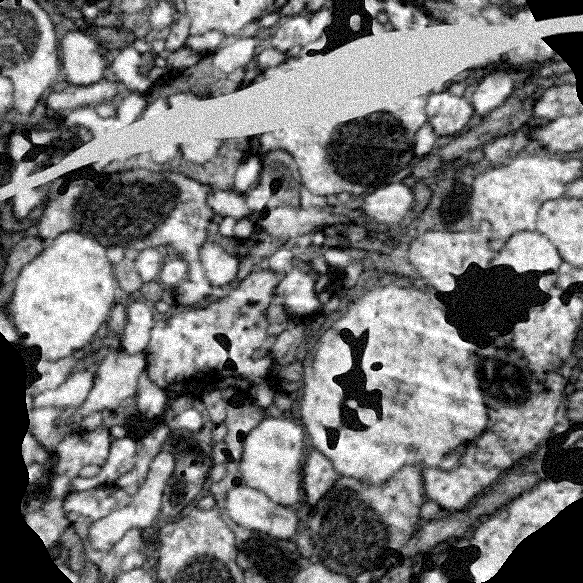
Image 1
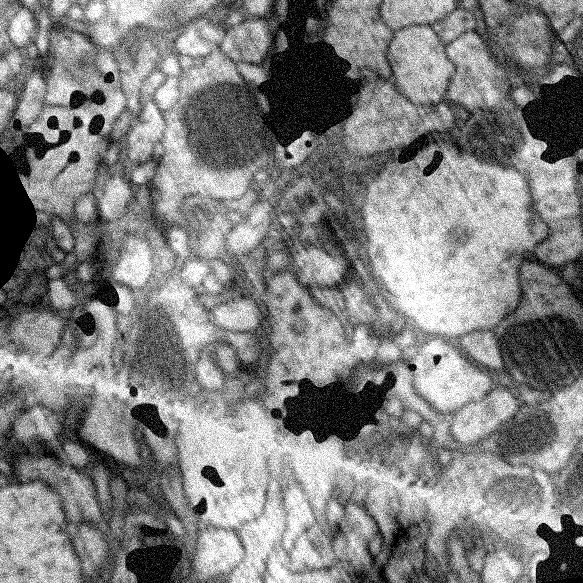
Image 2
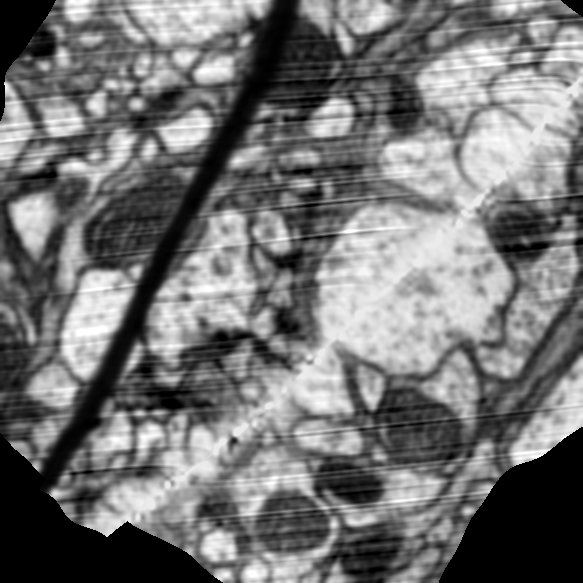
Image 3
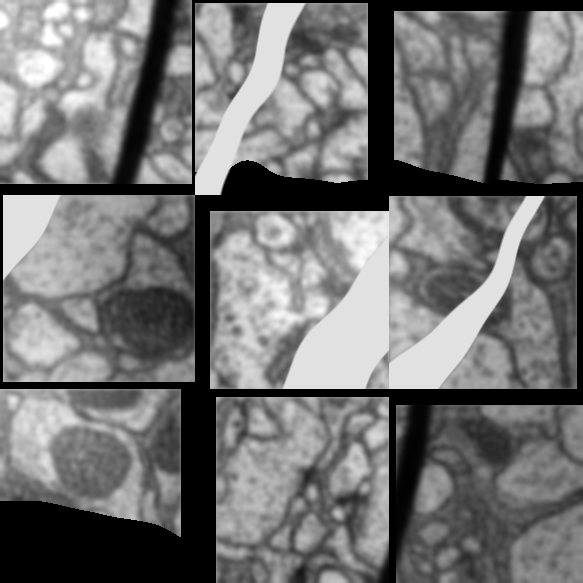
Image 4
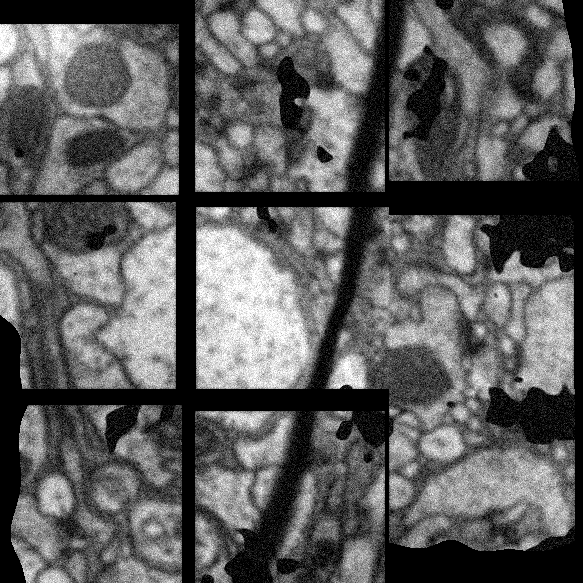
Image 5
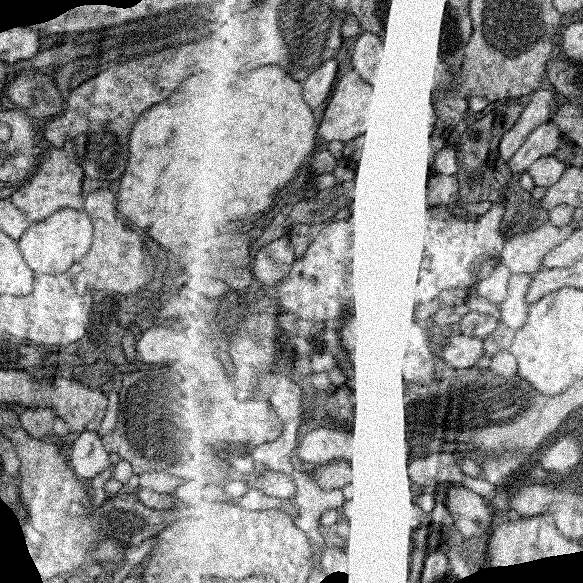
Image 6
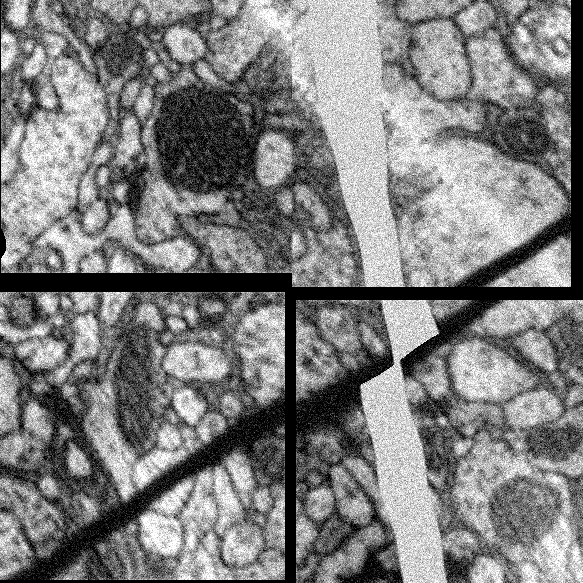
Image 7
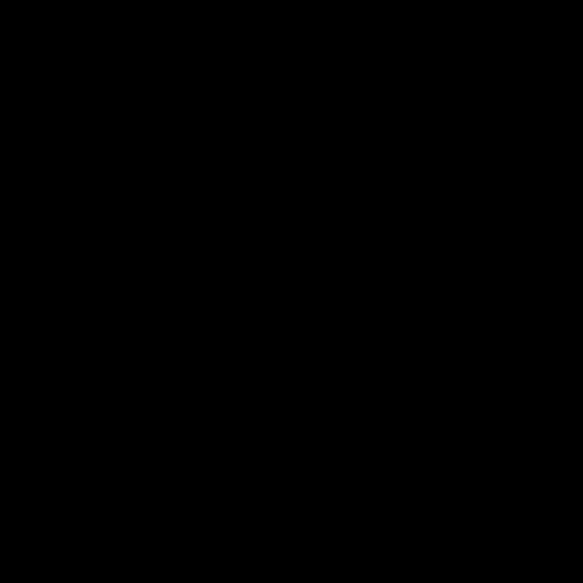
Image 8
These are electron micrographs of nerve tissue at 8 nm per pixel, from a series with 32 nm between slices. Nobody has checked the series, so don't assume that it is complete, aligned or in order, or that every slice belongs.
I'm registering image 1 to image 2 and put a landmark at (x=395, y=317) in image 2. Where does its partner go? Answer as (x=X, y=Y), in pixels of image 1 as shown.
(x=296, y=381)

